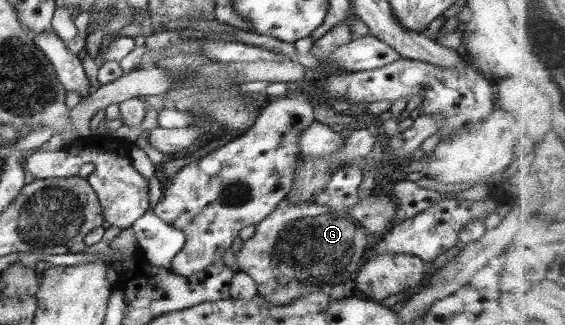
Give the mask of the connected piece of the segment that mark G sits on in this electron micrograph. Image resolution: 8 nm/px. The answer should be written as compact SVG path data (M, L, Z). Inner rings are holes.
M284 199L274 211L256 224L254 236L243 243L235 258L238 271L246 273L257 284L258 295L272 306L284 306L322 289L324 285L331 287L354 277L367 258L370 246L369 235L349 214L317 202L291 202Z

